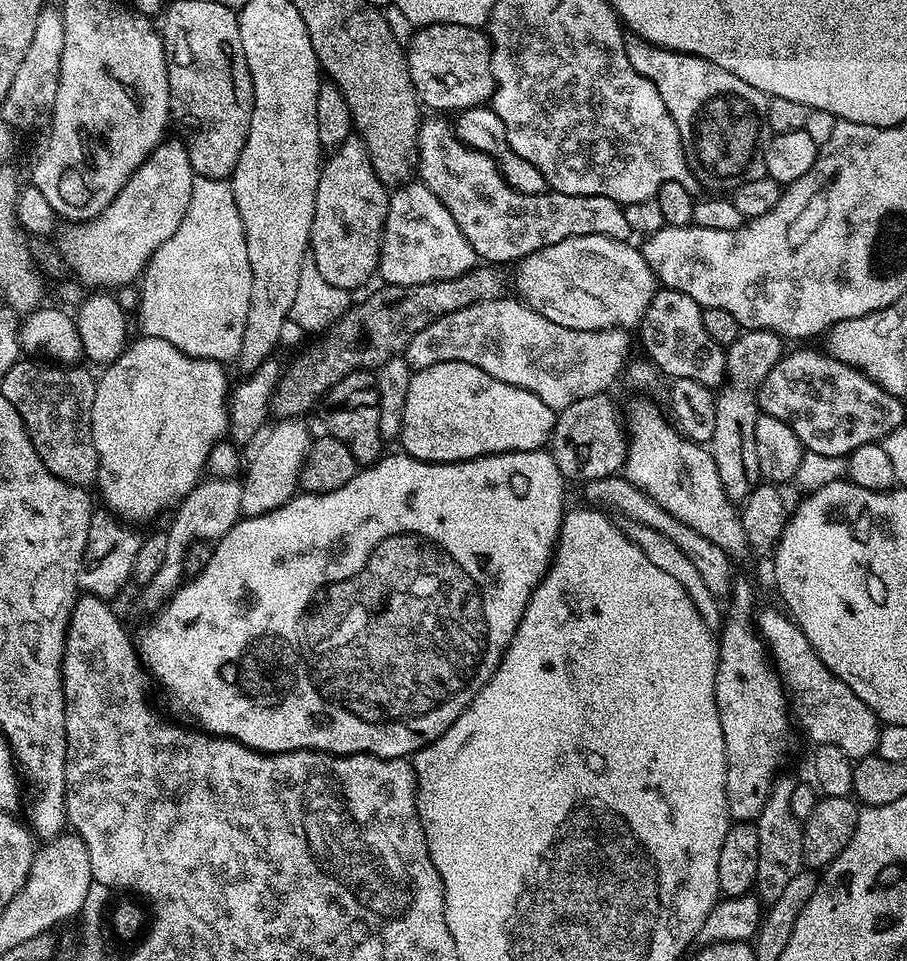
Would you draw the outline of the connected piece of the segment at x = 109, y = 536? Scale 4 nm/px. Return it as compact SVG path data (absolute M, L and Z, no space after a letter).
M107 510L93 511L90 518L90 534L84 551L84 564L76 575L76 582L81 593L96 596L104 601L111 601L128 584L132 571L136 568L136 559L140 556L140 536L135 527L117 518Z

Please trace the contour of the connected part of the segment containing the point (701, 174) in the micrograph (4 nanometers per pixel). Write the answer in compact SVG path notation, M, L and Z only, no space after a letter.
M629 35L624 41L624 49L630 58L630 66L634 66L634 70L638 70L638 74L642 74L652 82L658 94L662 94L662 102L666 102L666 110L670 110L670 118L674 118L674 126L678 126L688 168L701 189L708 188L704 190L712 194L731 194L746 182L754 182L766 175L766 162L758 151L761 147L760 124L762 128L765 93L742 82L742 78L730 74L730 70L722 70L722 66L714 66L714 62L685 52L671 52L659 48L640 36Z

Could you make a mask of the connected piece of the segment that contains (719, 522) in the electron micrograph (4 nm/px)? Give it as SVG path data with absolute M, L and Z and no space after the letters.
M642 402L631 410L628 420L626 418L626 434L628 441L622 469L626 480L654 498L664 510L674 515L680 522L684 522L691 529L698 530L704 538L709 538L710 542L726 550L733 561L740 562L747 555L751 555L752 551L746 542L746 534L737 509L722 490L717 467L707 447L686 439L650 402Z

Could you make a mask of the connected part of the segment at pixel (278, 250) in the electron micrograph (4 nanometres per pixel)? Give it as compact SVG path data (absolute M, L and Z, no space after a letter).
M287 2L280 4L252 4L245 3L239 9L240 33L242 34L242 50L246 54L246 66L250 70L252 79L252 117L250 118L250 130L246 138L246 146L242 146L242 154L238 158L238 166L233 170L230 177L234 202L238 206L238 214L244 223L246 234L246 254L250 254L250 270L252 271L252 305L250 314L246 318L244 337L242 338L242 350L238 357L238 364L248 368L244 370L255 370L259 368L262 361L269 359L272 352L280 344L280 335L284 332L284 323L287 325L290 320L290 306L294 304L294 297L298 294L298 278L300 267L304 265L309 255L309 240L311 238L311 222L314 221L315 195L318 194L319 178L322 167L322 145L318 138L318 94L322 83L322 69L316 60L314 50L310 46L310 34L306 22L302 22L302 14L294 10Z

